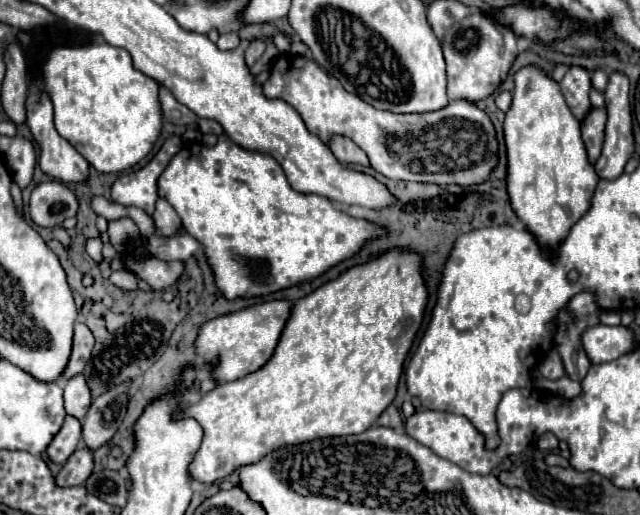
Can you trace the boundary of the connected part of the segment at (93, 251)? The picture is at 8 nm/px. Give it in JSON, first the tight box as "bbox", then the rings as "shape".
{"bbox":[87,237,103,263],"shape":[[[93,237],[87,241],[87,253],[91,259],[95,259],[97,263],[101,261],[101,249],[103,249],[103,241],[101,237]]]}

